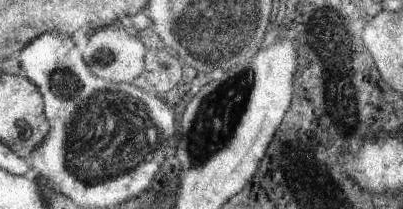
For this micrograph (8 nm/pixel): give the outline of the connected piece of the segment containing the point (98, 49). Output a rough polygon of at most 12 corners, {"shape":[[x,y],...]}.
{"shape":[[98,29],[84,61],[100,79],[132,84],[146,47],[134,31]]}

